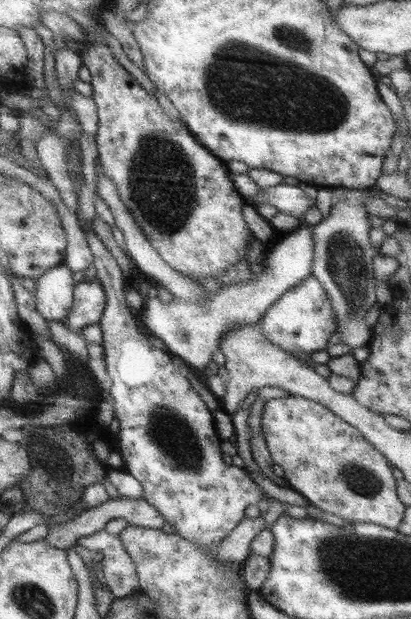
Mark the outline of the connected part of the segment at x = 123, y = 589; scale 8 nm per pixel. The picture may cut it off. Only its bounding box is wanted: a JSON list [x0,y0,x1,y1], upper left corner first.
[77,529,139,598]

